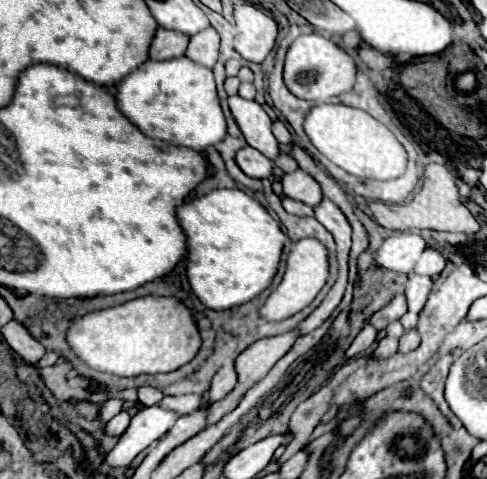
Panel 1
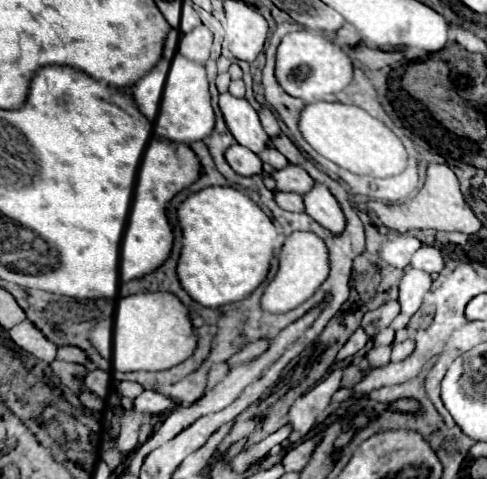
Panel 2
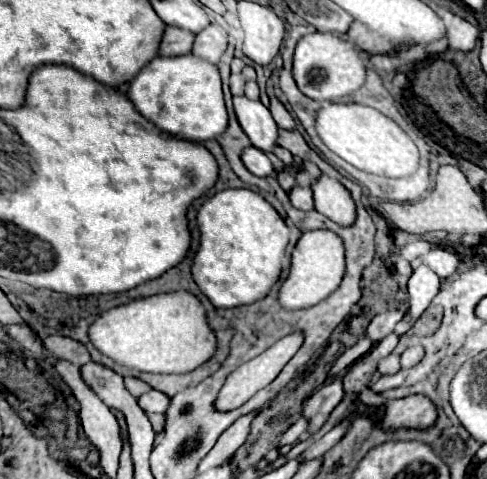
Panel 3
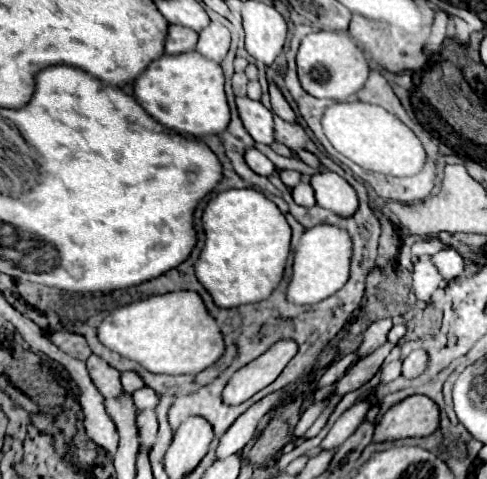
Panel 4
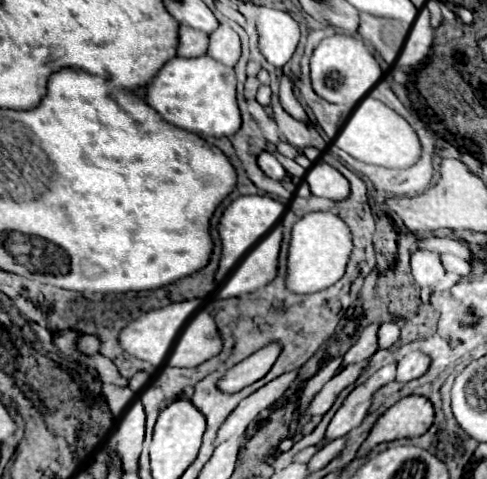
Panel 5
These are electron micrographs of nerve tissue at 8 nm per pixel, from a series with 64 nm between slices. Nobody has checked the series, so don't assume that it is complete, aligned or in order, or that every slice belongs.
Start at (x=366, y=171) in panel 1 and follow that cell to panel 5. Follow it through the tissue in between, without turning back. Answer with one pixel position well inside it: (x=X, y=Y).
(x=362, y=126)

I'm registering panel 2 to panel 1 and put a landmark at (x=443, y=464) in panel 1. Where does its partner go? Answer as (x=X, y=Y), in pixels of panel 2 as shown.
(x=438, y=463)

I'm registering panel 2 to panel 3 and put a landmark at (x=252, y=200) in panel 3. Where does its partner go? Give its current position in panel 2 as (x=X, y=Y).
(x=240, y=198)

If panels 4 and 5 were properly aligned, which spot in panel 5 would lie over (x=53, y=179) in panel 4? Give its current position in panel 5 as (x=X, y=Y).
(x=58, y=182)

